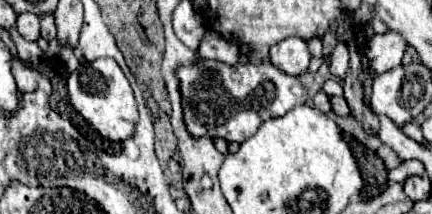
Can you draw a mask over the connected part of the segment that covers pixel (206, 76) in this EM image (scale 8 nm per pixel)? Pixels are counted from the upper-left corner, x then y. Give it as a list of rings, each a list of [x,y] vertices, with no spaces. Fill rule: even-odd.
[[[198,58],[192,64],[180,66],[176,70],[176,78],[182,94],[184,124],[192,138],[208,136],[240,144],[256,134],[264,120],[284,116],[308,100],[308,90],[300,78],[278,70],[268,60],[254,64],[246,58],[240,58],[234,66],[230,66],[220,60]]]

